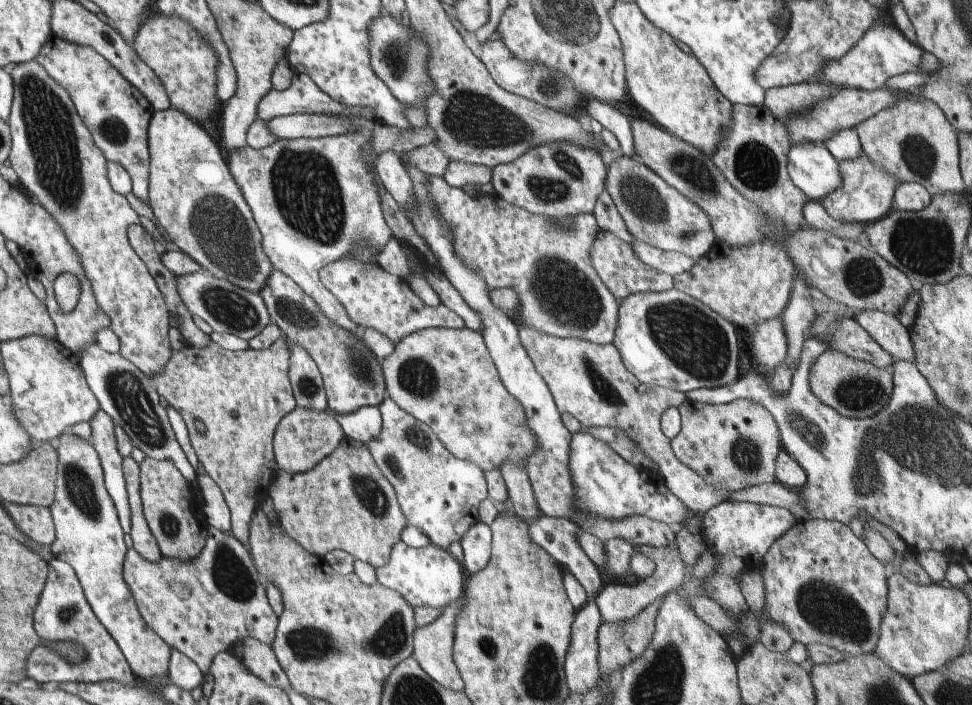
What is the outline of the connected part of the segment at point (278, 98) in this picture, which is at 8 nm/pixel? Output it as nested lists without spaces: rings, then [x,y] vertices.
[[[294,74],[291,78],[291,84],[287,90],[282,90],[281,92],[275,92],[271,89],[257,105],[256,118],[259,120],[268,121],[273,117],[281,115],[304,115],[304,114],[323,114],[323,115],[333,115],[333,116],[361,116],[361,118],[366,118],[368,121],[378,120],[379,116],[375,115],[373,110],[365,108],[365,106],[349,106],[344,105],[335,100],[331,100],[327,94],[323,94],[305,74]]]

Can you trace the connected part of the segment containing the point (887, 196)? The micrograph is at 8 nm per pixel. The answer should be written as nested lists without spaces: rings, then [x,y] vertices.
[[[863,151],[859,152],[859,156],[855,160],[847,160],[847,162],[838,162],[839,174],[841,174],[841,186],[839,190],[827,194],[820,205],[827,212],[827,216],[839,222],[857,222],[857,224],[872,223],[884,217],[891,210],[891,198],[893,198],[893,190],[899,183],[893,178],[893,175],[883,172],[881,168],[873,166],[867,160],[867,156]]]

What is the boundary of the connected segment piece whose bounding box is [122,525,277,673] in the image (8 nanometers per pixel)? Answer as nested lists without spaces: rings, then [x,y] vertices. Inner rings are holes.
[[[210,525],[207,526],[203,544],[197,558],[191,558],[187,562],[163,556],[159,558],[159,562],[149,562],[131,547],[125,551],[122,574],[145,624],[167,646],[190,658],[201,672],[206,673],[215,654],[229,651],[231,643],[252,638],[269,645],[274,638],[277,617],[271,610],[265,584],[260,580],[247,547],[233,534],[225,534]]]

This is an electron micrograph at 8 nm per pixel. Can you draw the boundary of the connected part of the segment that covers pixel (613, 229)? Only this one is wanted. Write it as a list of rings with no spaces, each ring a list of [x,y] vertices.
[[[603,189],[603,192],[599,194],[591,214],[595,218],[599,231],[611,234],[611,236],[629,244],[633,242],[634,238],[627,232],[621,216],[619,216],[617,209],[613,206],[613,201],[607,194],[607,190]]]

